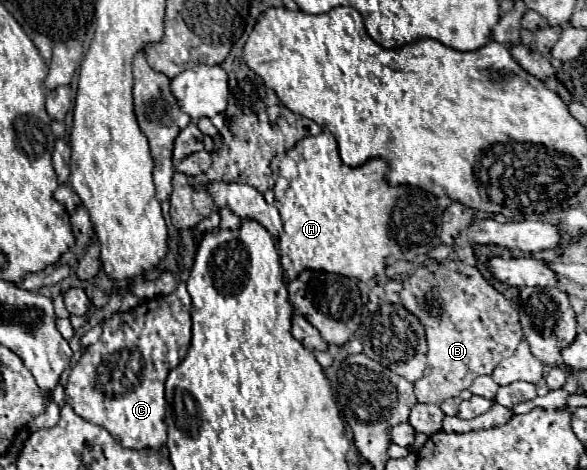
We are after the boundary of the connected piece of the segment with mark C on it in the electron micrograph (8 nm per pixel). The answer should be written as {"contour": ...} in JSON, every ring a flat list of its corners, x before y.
{"contour":[[185,283,165,297,141,301,135,309,115,313,103,323,103,333,95,345,89,345,73,367,65,385,65,401,73,411,103,429,107,429,123,447,129,449,161,449,167,441,165,425,165,379,173,367,177,367,187,355,191,343,191,297]]}

